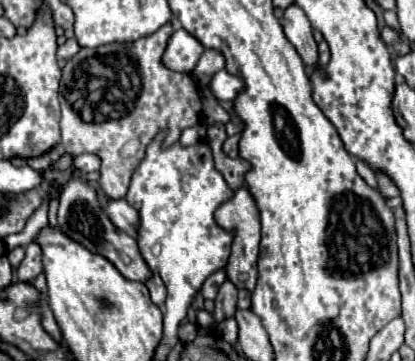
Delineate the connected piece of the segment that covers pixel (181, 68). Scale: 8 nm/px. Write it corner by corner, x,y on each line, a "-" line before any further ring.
177,29
171,33
167,41
161,61
171,71
193,73
201,53
203,53
203,45
193,35
189,35
185,29

